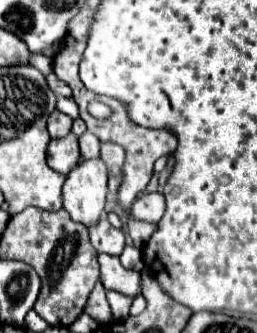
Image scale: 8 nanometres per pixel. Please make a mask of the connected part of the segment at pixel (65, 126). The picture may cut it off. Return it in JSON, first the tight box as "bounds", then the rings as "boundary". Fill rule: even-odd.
{"bounds":[47,109,73,139],"boundary":[[[55,109],[55,111],[49,115],[49,119],[47,119],[49,135],[51,135],[53,139],[67,135],[67,133],[71,131],[71,123],[73,123],[73,119],[71,119],[69,115],[65,115],[65,113],[61,113],[61,111]]]}

